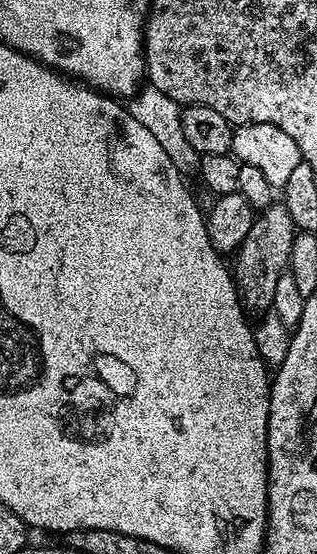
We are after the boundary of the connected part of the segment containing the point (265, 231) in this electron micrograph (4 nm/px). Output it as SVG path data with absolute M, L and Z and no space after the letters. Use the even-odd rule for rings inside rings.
M274 201L253 218L250 233L246 233L246 241L242 241L242 245L234 252L236 290L240 293L241 304L249 312L264 313L271 308L278 277L286 272L291 257L291 245L296 235L296 226L290 221L290 213L286 213L283 202Z

